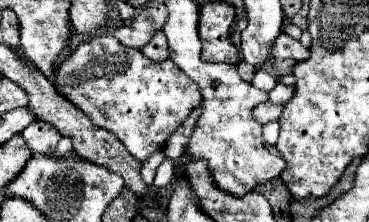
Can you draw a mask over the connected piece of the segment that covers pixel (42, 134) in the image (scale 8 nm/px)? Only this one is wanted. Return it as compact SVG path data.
M35 120L31 126L27 126L23 136L27 146L31 146L33 154L49 154L51 150L55 150L55 144L59 144L61 140L57 128L43 120Z

